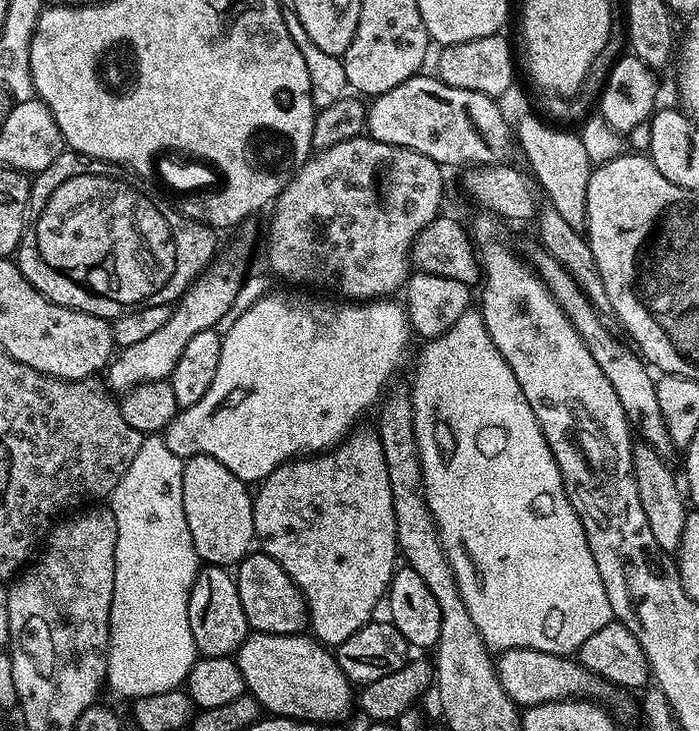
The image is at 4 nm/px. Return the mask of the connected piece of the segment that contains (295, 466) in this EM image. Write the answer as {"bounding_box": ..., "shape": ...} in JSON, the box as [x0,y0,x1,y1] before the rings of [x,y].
{"bounding_box":[252,426,398,646],"shape":[[[365,426],[357,427],[345,436],[344,441],[335,448],[325,451],[323,454],[308,454],[303,458],[287,460],[282,466],[278,466],[264,480],[259,481],[252,498],[252,513],[254,514],[254,530],[258,541],[259,551],[274,558],[290,579],[297,586],[297,590],[304,596],[307,604],[307,627],[311,635],[325,646],[335,646],[346,642],[350,634],[362,630],[377,615],[376,607],[381,607],[382,601],[387,597],[388,588],[392,584],[392,575],[398,567],[398,530],[394,518],[394,498],[390,494],[390,470],[386,466],[386,457],[382,455],[382,442],[379,431],[372,432]]]}

